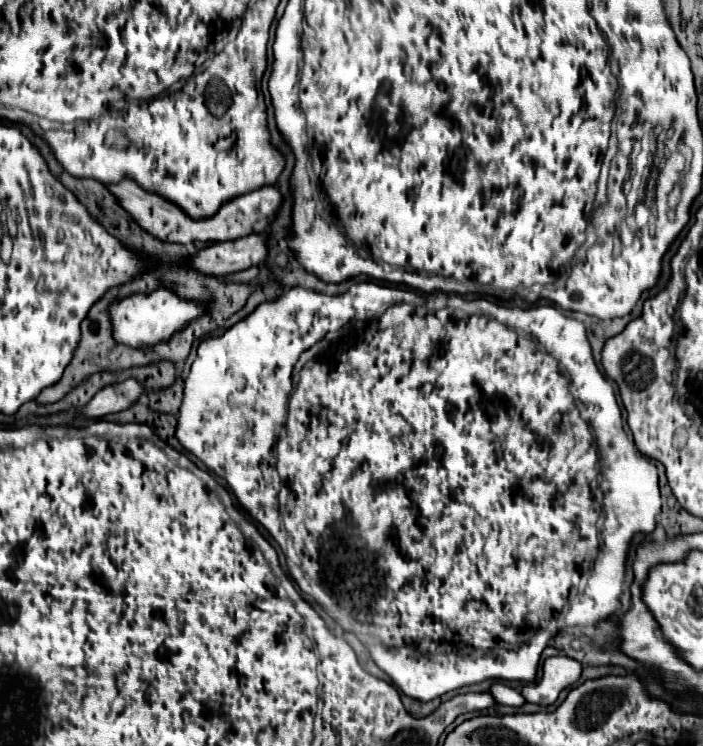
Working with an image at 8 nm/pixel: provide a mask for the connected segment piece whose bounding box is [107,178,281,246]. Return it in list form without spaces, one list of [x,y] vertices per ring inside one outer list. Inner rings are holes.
[[[123,178],[117,184],[107,184],[107,190],[117,198],[119,206],[151,236],[159,238],[161,242],[175,242],[183,246],[191,246],[193,242],[227,242],[227,240],[237,240],[249,234],[265,234],[271,220],[275,218],[275,212],[281,202],[281,194],[275,186],[263,186],[259,190],[253,190],[249,194],[243,194],[239,198],[233,198],[225,202],[219,212],[211,218],[203,220],[193,220],[181,210],[179,206],[167,202],[165,198],[151,194],[137,186],[131,178]]]

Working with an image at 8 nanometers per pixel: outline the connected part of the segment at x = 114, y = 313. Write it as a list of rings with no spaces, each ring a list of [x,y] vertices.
[[[159,288],[151,294],[135,294],[125,300],[117,300],[111,306],[111,322],[113,322],[113,338],[121,344],[141,348],[153,346],[161,340],[169,340],[177,330],[183,330],[191,320],[205,314],[205,306],[201,302],[181,300],[177,294]]]

